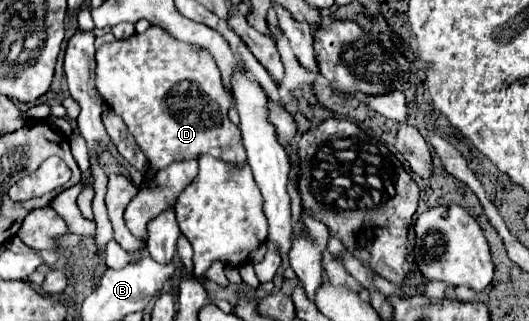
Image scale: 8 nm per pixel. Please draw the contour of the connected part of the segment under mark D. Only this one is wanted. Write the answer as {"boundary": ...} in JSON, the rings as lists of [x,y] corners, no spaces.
{"boundary":[[[150,26],[144,34],[134,34],[128,40],[114,40],[96,48],[96,90],[108,108],[124,118],[128,132],[134,136],[148,164],[156,170],[168,168],[168,164],[174,164],[176,160],[190,160],[202,154],[234,164],[246,162],[240,128],[228,120],[232,94],[224,88],[216,62],[204,48],[184,44],[174,36],[168,36],[160,26]]]}

